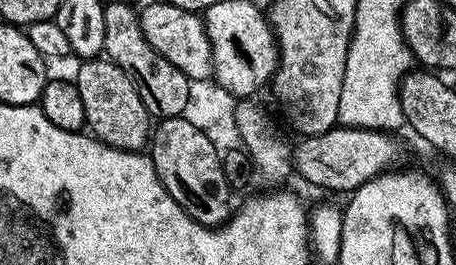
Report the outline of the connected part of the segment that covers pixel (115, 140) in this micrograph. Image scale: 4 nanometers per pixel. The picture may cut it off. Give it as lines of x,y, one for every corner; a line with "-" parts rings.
104,56
89,58
79,65
74,81
78,96
82,96
84,121
91,133
107,146
117,146
119,150
143,151
150,142
150,115
146,104
142,104
138,96
134,80
130,80
126,71

